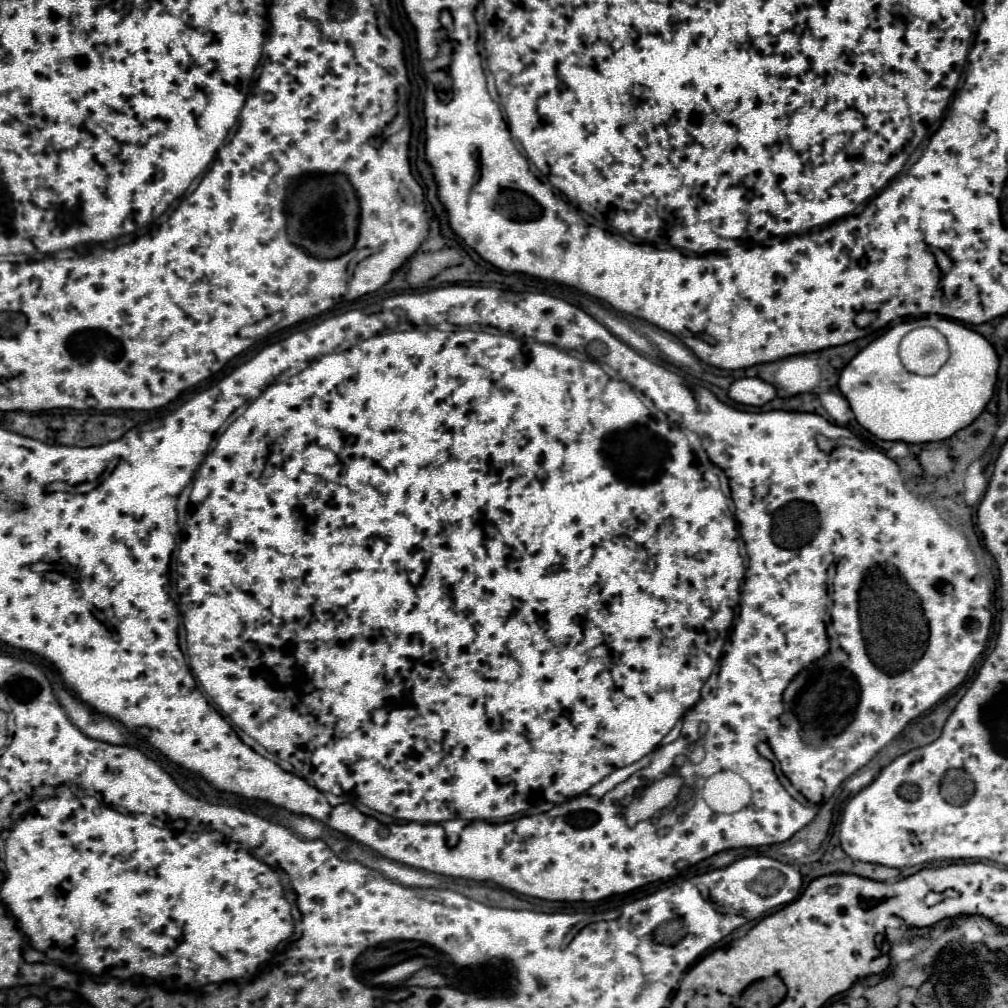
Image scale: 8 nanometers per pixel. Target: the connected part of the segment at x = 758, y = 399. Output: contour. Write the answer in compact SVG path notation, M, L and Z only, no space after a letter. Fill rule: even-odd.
M744 377L744 379L736 379L730 385L728 393L738 403L762 407L764 403L768 403L776 397L776 387L762 381L760 377Z

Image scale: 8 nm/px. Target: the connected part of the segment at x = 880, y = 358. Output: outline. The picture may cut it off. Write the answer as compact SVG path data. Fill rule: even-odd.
M928 315L892 323L842 369L838 387L848 399L856 421L878 439L904 443L944 441L956 431L968 427L984 411L994 393L998 365L998 355L984 335L968 329L958 321ZM922 325L938 329L950 345L950 359L932 377L920 377L906 371L898 357L900 339L908 331Z

